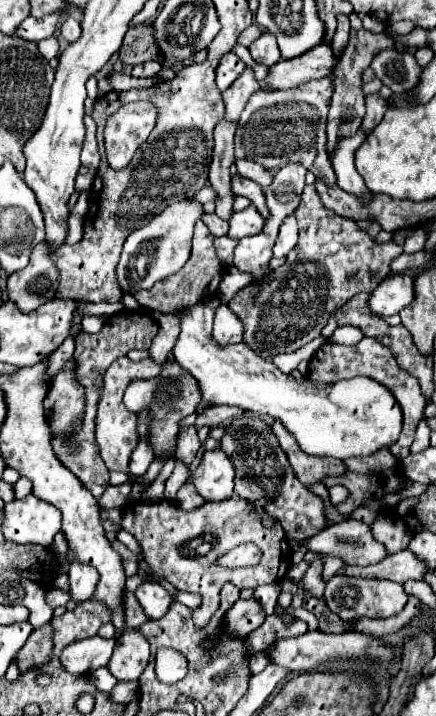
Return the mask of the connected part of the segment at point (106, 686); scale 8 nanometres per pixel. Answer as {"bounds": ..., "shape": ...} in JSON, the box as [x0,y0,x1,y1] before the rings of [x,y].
{"bounds":[89,668,117,692],"shape":[[[107,668],[95,670],[95,672],[89,676],[89,680],[93,680],[93,684],[95,684],[99,690],[103,690],[103,692],[111,692],[113,686],[117,684],[117,678],[115,678],[113,674],[109,674]]]}

